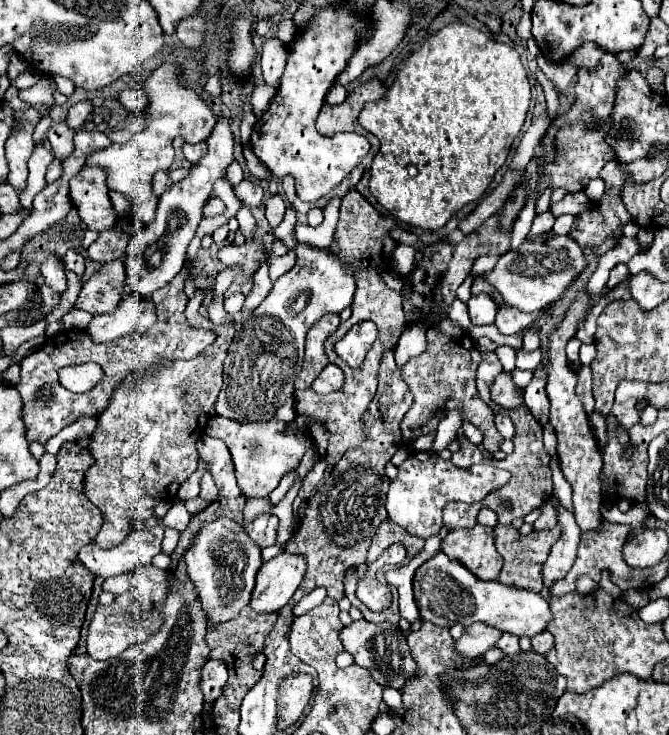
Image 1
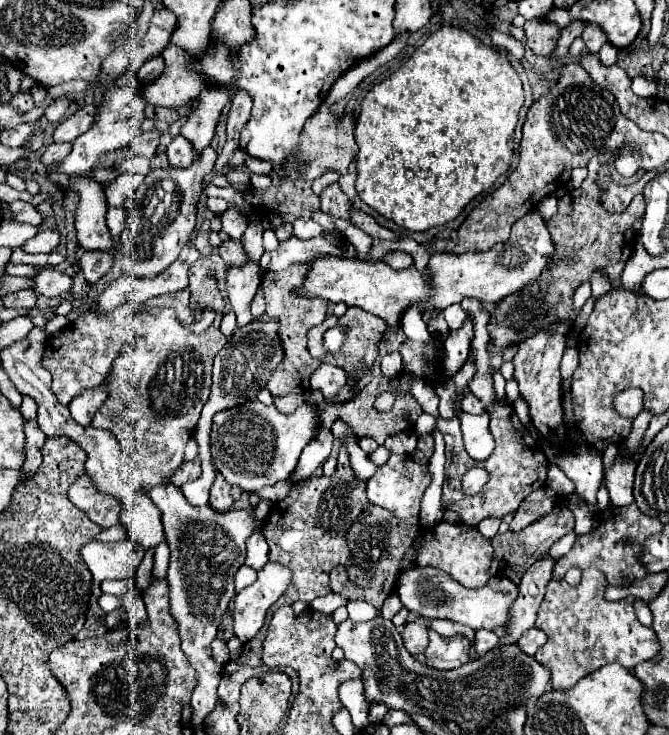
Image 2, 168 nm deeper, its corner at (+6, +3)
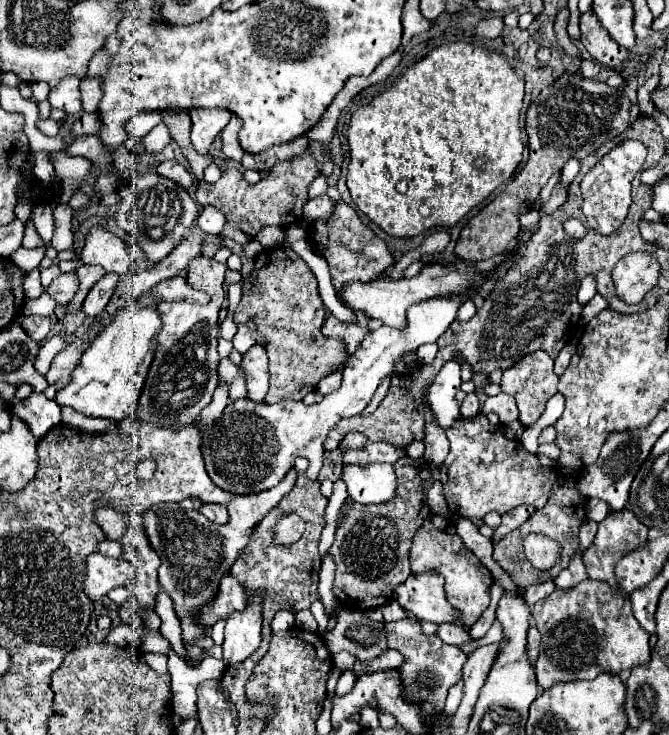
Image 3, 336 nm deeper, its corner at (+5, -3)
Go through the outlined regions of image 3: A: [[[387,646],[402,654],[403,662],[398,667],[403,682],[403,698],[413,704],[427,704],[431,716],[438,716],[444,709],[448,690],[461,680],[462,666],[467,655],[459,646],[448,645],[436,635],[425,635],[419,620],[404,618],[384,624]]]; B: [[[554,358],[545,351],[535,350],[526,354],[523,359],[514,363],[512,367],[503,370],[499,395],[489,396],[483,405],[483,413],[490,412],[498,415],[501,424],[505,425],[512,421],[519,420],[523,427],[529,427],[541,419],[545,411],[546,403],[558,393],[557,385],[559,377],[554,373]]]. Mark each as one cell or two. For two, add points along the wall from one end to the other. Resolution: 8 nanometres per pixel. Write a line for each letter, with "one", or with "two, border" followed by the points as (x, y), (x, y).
A: one
B: two, border (501, 392), (511, 394), (515, 398), (519, 419)

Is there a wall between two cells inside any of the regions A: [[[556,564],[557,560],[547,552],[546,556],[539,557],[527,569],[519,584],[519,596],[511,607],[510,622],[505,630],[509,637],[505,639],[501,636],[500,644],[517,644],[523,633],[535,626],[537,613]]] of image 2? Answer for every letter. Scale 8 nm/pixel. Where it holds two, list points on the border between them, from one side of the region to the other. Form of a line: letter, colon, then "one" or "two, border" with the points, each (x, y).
A: one

